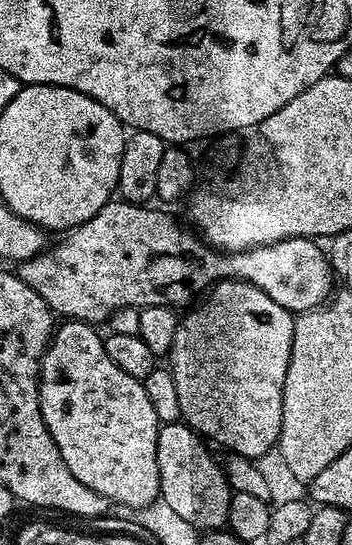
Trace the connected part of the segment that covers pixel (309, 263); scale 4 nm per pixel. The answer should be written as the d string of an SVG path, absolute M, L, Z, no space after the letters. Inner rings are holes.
M111 200L83 226L75 226L69 231L63 237L66 238L63 242L58 242L55 246L53 243L41 254L21 263L16 273L24 280L24 284L28 284L28 288L32 288L32 292L38 293L40 300L44 300L44 304L48 304L55 315L66 320L91 324L105 323L117 310L129 306L189 307L189 302L194 297L197 299L205 295L215 284L227 280L247 282L260 288L260 292L272 296L272 300L276 300L280 308L295 316L322 305L335 289L336 275L327 251L323 247L321 250L318 247L321 245L313 238L289 238L271 246L223 252L207 246L193 229L182 230L181 224L172 215L165 214L162 210L150 209L154 208L146 204Z

